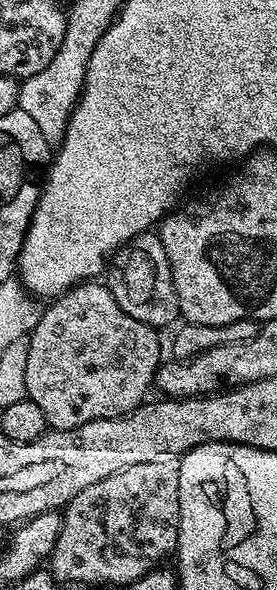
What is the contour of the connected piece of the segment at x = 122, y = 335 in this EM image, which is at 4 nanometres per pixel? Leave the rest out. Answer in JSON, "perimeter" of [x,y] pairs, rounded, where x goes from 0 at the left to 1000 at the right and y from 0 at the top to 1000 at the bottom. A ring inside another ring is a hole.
{"perimeter":[[[314,476],[256,486],[206,507],[191,508],[155,525],[137,547],[123,553],[123,559],[101,569],[101,583],[108,590],[94,595],[94,631],[83,632],[79,642],[94,647],[90,675],[112,676],[130,686],[144,686],[144,695],[159,698],[170,725],[202,731],[256,731],[289,720],[318,720],[318,714],[361,714],[365,710],[426,710],[440,703],[458,703],[466,697],[484,697],[495,690],[509,690],[531,681],[538,663],[549,663],[556,636],[570,631],[585,602],[585,581],[570,576],[574,563],[545,554],[538,547],[520,544],[491,544],[491,537],[462,537],[462,531],[448,531],[448,524],[433,524],[433,517],[419,514],[419,503],[404,503],[397,488],[368,476]]]}

